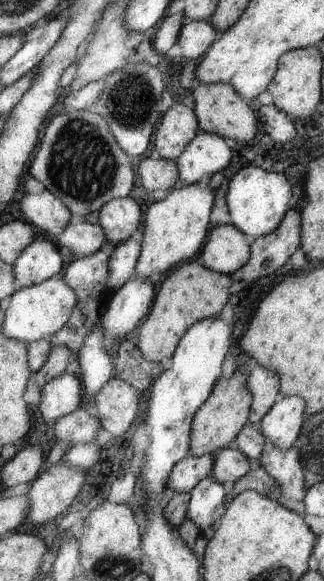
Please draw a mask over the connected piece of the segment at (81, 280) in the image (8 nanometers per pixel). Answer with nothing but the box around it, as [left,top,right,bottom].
[48,249,115,354]

